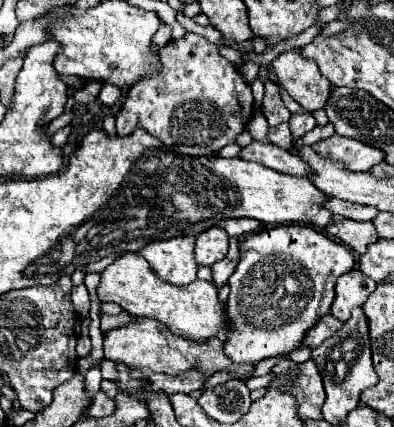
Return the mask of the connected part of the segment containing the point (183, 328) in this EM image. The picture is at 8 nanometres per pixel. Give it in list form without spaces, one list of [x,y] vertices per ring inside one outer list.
[[[136,252],[124,254],[102,272],[98,298],[102,302],[120,304],[126,312],[134,316],[144,316],[144,318],[164,322],[164,326],[168,326],[172,334],[180,334],[192,342],[208,342],[210,338],[228,332],[226,308],[218,300],[218,288],[214,282],[194,280],[188,286],[174,286],[174,284],[162,282],[150,270],[148,262]]]

